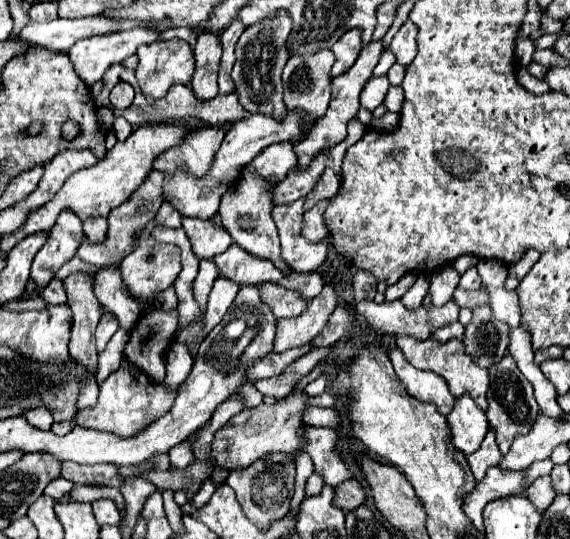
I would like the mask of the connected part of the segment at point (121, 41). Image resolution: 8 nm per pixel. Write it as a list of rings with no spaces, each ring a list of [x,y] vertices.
[[[133,28],[133,30],[127,30],[127,32],[115,32],[115,34],[107,34],[107,36],[91,36],[91,38],[77,40],[77,42],[71,46],[71,50],[67,52],[67,56],[71,58],[77,76],[79,76],[87,86],[91,86],[93,82],[101,80],[101,76],[105,74],[105,70],[107,70],[111,64],[123,62],[127,56],[135,54],[135,50],[137,50],[141,44],[151,44],[151,42],[169,40],[169,38],[181,38],[181,40],[187,40],[189,44],[195,44],[197,34],[191,32],[189,28],[171,28],[171,30],[163,32],[163,34],[153,32],[153,30],[149,30],[149,28]]]

